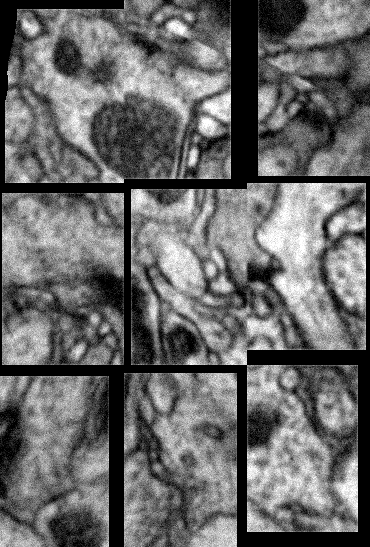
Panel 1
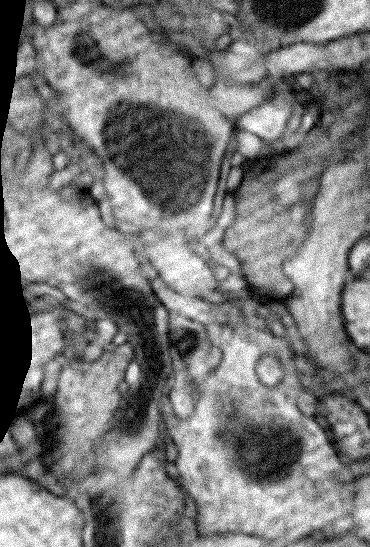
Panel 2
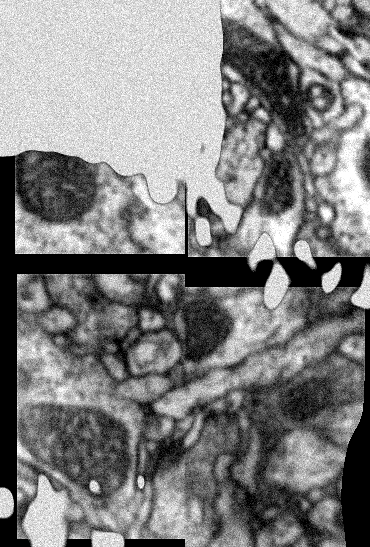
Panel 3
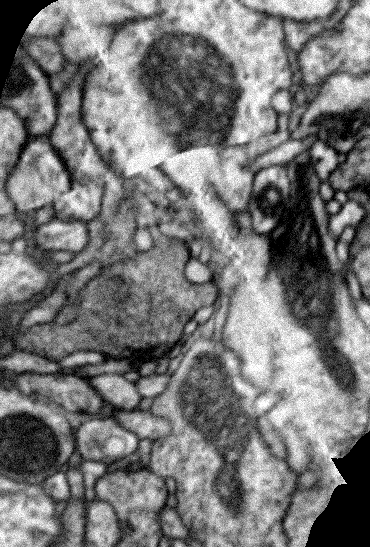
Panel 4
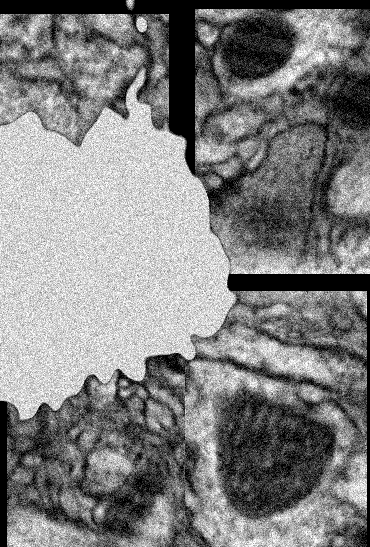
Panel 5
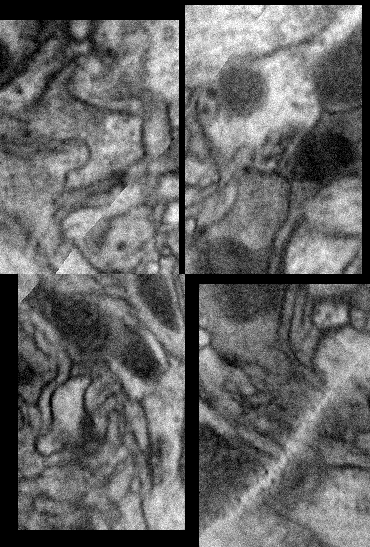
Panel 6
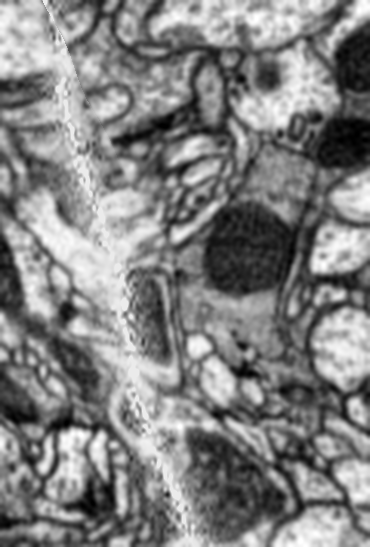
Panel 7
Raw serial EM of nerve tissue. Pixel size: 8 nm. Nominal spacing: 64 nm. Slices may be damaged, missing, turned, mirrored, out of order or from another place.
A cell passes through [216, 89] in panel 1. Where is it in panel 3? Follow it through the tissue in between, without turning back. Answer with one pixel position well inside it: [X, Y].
[145, 389]

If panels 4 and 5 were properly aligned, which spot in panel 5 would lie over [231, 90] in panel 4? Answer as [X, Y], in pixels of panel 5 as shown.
[244, 494]

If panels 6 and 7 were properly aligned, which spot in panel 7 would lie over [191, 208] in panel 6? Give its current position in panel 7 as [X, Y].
[220, 175]

